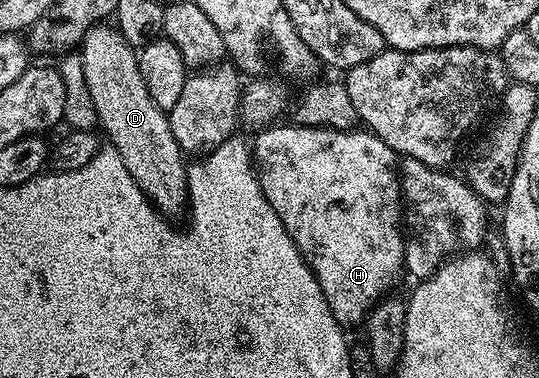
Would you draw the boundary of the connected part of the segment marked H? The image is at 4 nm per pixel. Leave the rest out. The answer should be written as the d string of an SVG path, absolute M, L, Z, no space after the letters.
M291 123L280 124L273 124L255 134L254 168L257 177L260 178L262 191L270 203L270 207L274 207L278 219L282 219L290 239L294 239L298 251L304 256L305 263L314 271L314 275L326 295L326 303L330 303L330 311L334 311L334 319L338 319L345 327L356 325L359 321L361 324L365 320L368 310L391 290L388 288L395 283L396 276L404 269L405 234L402 232L402 194L398 176L398 154L390 147L386 147L386 143L382 143L382 139L378 139L373 133L367 131L356 133L357 131L352 129L323 129L322 127L306 127Z

